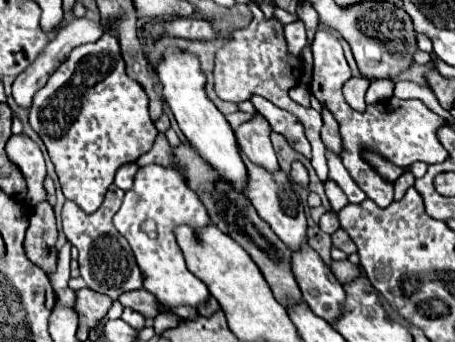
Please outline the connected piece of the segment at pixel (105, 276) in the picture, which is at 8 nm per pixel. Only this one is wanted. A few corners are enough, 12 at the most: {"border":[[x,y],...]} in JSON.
{"border":[[111,185],[91,215],[63,205],[63,231],[81,277],[111,299],[143,277],[111,217],[125,191]]}

